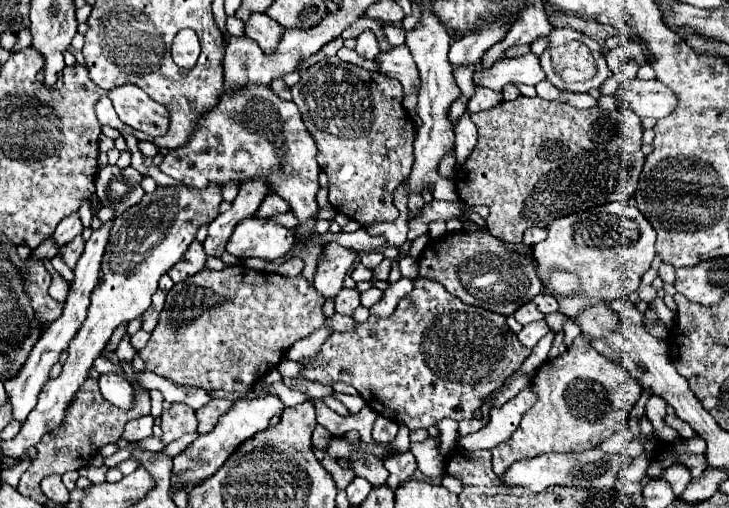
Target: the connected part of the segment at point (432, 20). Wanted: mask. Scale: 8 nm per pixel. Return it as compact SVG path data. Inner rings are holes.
M422 10L420 24L406 34L406 46L410 48L420 72L420 94L418 94L416 114L422 118L424 124L416 130L414 166L410 176L404 180L404 186L408 194L420 194L428 184L436 184L438 180L442 180L436 168L446 154L454 154L456 136L454 136L454 126L448 118L448 110L450 110L450 104L460 96L460 88L456 86L450 62L446 60L448 48L450 48L448 30L440 24L440 20L430 10Z

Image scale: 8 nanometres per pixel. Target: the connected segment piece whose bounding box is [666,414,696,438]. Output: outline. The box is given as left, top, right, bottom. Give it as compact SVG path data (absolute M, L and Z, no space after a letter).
M676 414L666 416L666 422L680 434L680 438L692 438L692 436L696 436L694 428L690 428L690 424L686 424L684 420L680 420Z

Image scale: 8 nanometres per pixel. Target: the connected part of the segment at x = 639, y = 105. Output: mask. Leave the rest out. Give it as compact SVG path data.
M634 78L622 84L616 96L622 102L622 106L634 110L640 118L650 116L650 118L660 120L672 114L678 104L676 94L656 78L654 80Z

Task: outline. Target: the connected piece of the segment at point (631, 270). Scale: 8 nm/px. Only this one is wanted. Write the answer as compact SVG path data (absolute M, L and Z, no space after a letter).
M610 202L604 206L588 208L582 214L568 214L556 218L548 226L548 238L536 244L534 258L540 262L540 270L552 266L576 272L582 278L584 294L578 298L558 298L560 312L568 318L576 316L586 304L598 300L618 300L638 290L642 274L654 260L656 232L636 206L626 202Z

